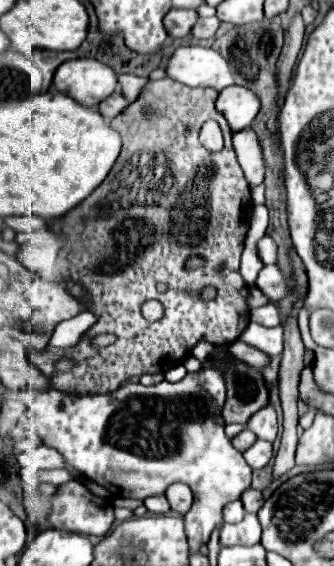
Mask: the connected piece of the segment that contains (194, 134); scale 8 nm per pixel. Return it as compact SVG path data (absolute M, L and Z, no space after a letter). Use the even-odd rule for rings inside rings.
M172 78L148 80L148 84L142 88L138 100L134 100L132 104L128 104L128 108L124 108L118 116L112 118L110 126L112 126L114 130L118 130L120 136L122 136L122 152L120 152L116 164L112 166L112 170L110 170L110 174L106 176L106 180L104 180L86 200L82 200L76 208L72 208L70 212L66 212L66 214L58 220L58 228L60 228L58 234L60 234L60 238L64 240L64 250L62 250L62 254L64 254L64 262L62 262L64 280L70 280L70 282L74 282L74 284L80 282L80 286L82 286L82 288L86 290L86 294L88 294L88 302L82 302L82 304L84 304L84 306L88 308L88 312L92 312L98 320L96 320L96 324L94 324L92 328L88 328L88 330L84 332L84 336L80 338L80 342L78 342L76 346L72 346L72 348L60 350L60 348L48 346L46 352L30 352L30 362L50 380L50 384L52 384L54 390L60 390L60 392L66 392L66 394L72 392L72 394L78 394L78 396L80 396L80 394L84 396L84 394L106 394L106 392L114 392L122 382L126 382L126 380L132 378L132 376L154 374L154 372L166 372L166 370L170 370L172 366L180 364L180 362L184 360L186 352L190 352L190 350L194 348L194 344L196 344L200 338L206 338L206 340L212 342L212 344L228 344L228 342L234 342L234 340L242 334L242 330L246 328L248 318L250 318L250 312L248 312L248 308L246 308L248 286L244 284L244 280L242 280L242 276L240 276L240 272L238 272L240 258L236 258L236 256L240 256L240 254L242 254L242 248L244 248L244 234L240 234L238 228L242 226L244 232L246 232L246 222L248 222L248 216L250 216L250 210L252 210L252 198L250 198L250 186L248 186L248 182L246 182L246 178L244 178L242 168L238 166L238 160L236 160L236 154L234 154L234 148L232 148L232 132L230 132L230 126L228 126L228 122L224 120L224 116L218 114L216 108L214 108L214 100L216 100L216 98L218 98L218 92L216 92L214 88L190 88L190 86L184 86L184 84L180 84L180 82L172 80ZM206 120L216 120L216 122L220 124L222 134L224 134L224 150L218 152L218 154L208 152L208 150L206 150L204 146L200 146L200 142L198 142L198 132L200 132L200 128L202 128L202 124L204 124ZM194 254L206 258L206 266L202 266L202 268L198 268L198 270L194 270L194 272L188 272L188 270L186 270L186 260L188 260L190 256L194 256ZM218 266L224 266L222 272L216 272ZM158 282L164 282L164 284L168 286L168 290L166 290L166 292L156 292L156 284L158 284ZM206 286L214 286L214 288L218 290L218 296L216 296L212 302L200 300L200 288L206 288ZM146 300L160 300L160 302L162 302L162 306L164 306L164 310L166 310L166 314L164 314L162 320L158 320L158 322L148 322L148 320L142 318L140 306L142 306L142 302L146 302ZM100 332L112 332L112 334L116 334L116 342L110 344L110 346L106 346L106 348L92 348L90 340L92 340L92 336L96 336L96 334L100 334ZM62 356L74 358L74 360L76 360L76 366L74 366L70 372L62 372L62 374L60 374L60 372L54 370L54 364L56 364L56 360L60 360Z

